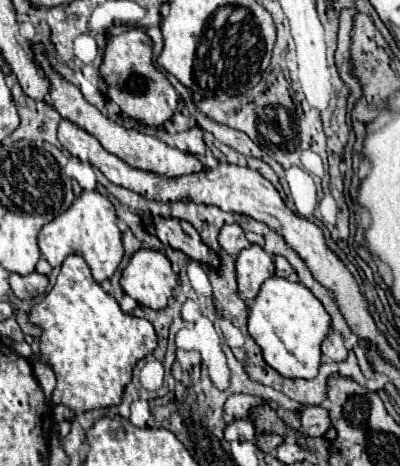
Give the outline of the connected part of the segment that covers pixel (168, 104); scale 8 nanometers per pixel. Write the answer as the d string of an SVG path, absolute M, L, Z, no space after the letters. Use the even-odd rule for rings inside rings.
M129 28L127 32L113 36L107 42L103 64L101 64L101 76L107 84L107 96L115 104L119 104L121 112L141 124L147 126L163 126L167 120L171 120L177 104L179 94L171 86L171 82L161 74L153 64L153 42L141 28Z

